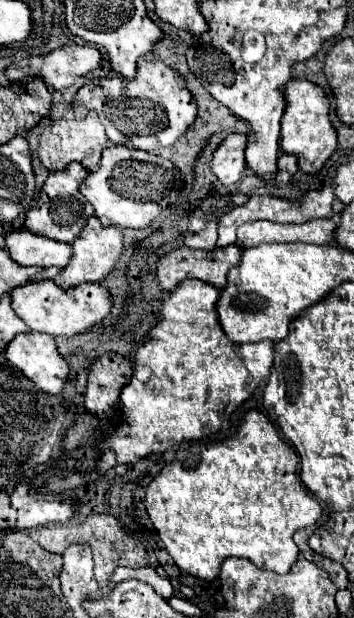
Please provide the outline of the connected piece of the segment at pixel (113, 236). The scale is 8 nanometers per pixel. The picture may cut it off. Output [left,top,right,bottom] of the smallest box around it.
[53,218,123,288]

